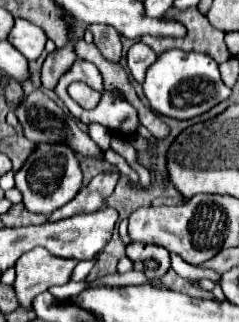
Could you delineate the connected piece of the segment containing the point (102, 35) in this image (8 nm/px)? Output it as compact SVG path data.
M92 25L88 29L94 33L94 43L100 49L100 53L106 59L112 59L112 63L118 63L122 45L120 45L120 35L116 33L116 29L110 25Z

